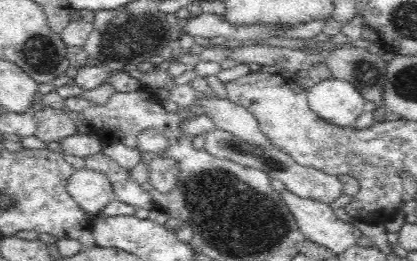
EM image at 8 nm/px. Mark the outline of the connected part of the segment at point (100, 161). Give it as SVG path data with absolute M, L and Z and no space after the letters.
M103 151L85 159L85 167L91 171L99 171L111 182L118 202L135 209L151 211L159 209L153 198L130 175L130 172L121 168L111 160Z

